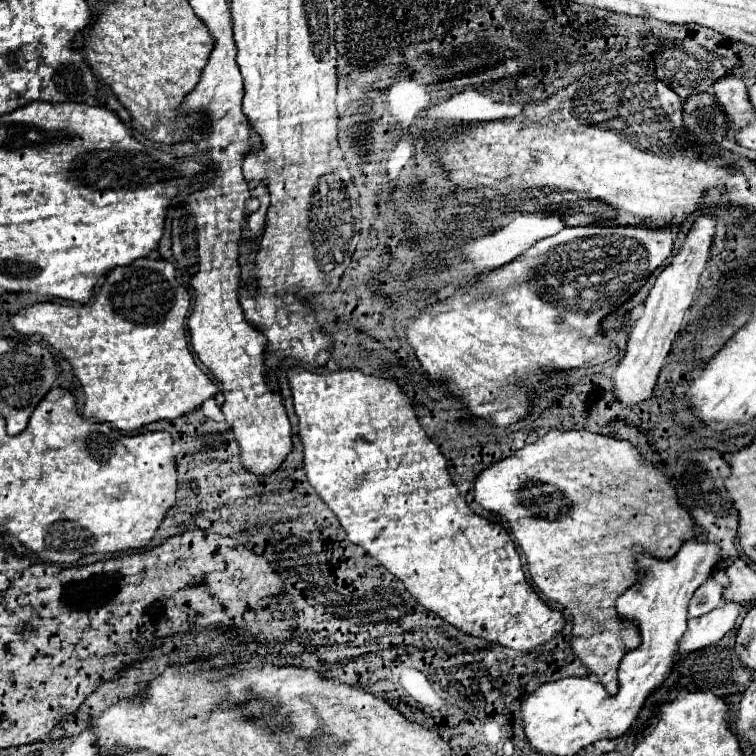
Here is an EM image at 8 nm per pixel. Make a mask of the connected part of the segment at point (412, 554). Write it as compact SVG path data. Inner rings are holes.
M292 367L292 375L288 375L288 383L292 389L292 399L294 399L294 409L298 415L298 435L304 447L304 471L306 471L306 479L312 485L312 489L318 493L318 497L328 505L328 509L338 517L340 525L344 527L344 531L348 533L348 539L360 547L364 547L374 559L378 559L392 575L396 575L406 589L412 593L412 597L426 607L428 611L440 615L444 621L448 621L450 625L458 627L464 633L482 637L490 643L500 643L504 647L512 647L516 651L528 651L534 649L538 645L542 645L544 641L552 639L562 627L564 627L564 619L558 611L552 611L546 603L540 601L540 597L534 593L534 589L528 585L522 565L520 565L520 557L516 553L514 541L510 539L508 531L502 525L494 525L492 521L478 517L468 505L466 501L460 497L458 489L454 487L448 471L446 471L446 459L444 455L438 451L438 447L426 437L424 429L418 423L418 417L414 413L414 407L410 403L410 399L406 397L406 393L398 387L396 379L392 377L384 377L384 375L364 375L360 369L356 367L346 367L346 369L338 369L334 373L324 373L318 375L314 371L308 371L304 367Z

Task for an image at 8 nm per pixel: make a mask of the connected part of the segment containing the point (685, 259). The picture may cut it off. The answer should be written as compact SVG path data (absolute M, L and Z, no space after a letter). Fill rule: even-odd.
M702 213L694 219L680 251L672 257L672 263L662 269L662 273L656 277L656 283L644 303L644 315L634 323L634 329L628 337L628 347L624 357L620 359L612 381L614 381L614 393L620 397L622 403L626 405L636 405L640 401L650 399L656 377L660 369L664 367L664 359L680 333L688 309L692 305L696 287L698 287L698 277L704 271L704 265L710 257L710 247L714 241L714 231L716 231L716 215L714 213Z

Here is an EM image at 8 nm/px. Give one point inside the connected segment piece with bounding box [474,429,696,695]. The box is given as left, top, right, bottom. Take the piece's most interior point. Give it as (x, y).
(580, 504)

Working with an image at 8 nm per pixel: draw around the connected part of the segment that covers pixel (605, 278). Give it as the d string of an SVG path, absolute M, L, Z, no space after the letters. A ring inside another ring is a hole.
M564 227L560 233L538 241L476 287L422 307L408 323L406 337L430 379L448 383L450 393L462 397L472 415L504 427L528 413L534 387L552 369L590 367L618 353L616 345L600 335L600 321L632 297L646 281L646 275L660 267L670 253L672 227ZM516 381L522 381L524 389L516 389Z

